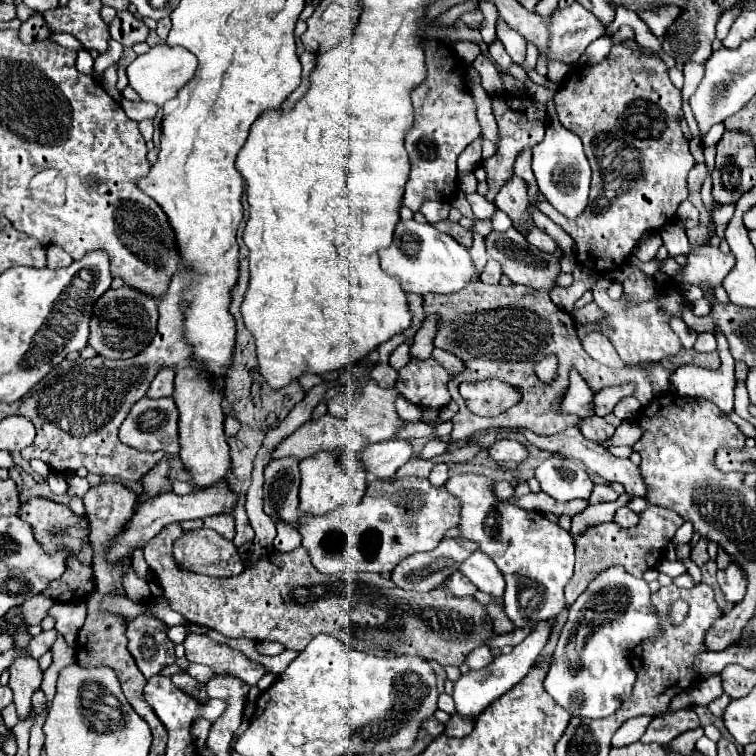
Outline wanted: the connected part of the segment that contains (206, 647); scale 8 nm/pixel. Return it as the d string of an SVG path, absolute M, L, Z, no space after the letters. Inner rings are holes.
M184 624L188 634L184 640L186 658L190 662L200 662L210 666L216 674L234 674L236 678L244 680L248 686L256 686L258 680L266 674L266 670L254 662L250 662L244 654L232 650L226 644L216 644L206 634L190 632L190 624Z

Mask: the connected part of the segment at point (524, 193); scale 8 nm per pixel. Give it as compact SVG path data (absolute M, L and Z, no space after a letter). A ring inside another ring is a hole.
M518 176L510 178L510 182L506 182L500 188L494 202L502 212L506 212L510 216L512 222L516 222L522 216L522 210L526 210L526 206L530 204L528 202L528 184Z

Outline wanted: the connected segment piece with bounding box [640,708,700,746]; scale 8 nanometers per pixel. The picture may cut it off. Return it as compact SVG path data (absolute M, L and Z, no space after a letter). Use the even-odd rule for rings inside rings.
M682 708L678 712L670 712L666 716L658 716L650 722L648 730L644 732L644 736L640 738L642 744L652 744L658 742L660 746L670 744L674 738L678 738L680 734L684 734L686 730L698 728L698 716L694 714L692 708Z

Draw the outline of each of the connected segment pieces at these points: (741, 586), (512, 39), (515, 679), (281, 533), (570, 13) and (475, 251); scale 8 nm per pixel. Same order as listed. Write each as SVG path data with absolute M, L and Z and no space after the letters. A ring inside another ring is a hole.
M734 560L728 562L728 568L718 570L718 584L728 604L738 604L746 594L746 574Z
M498 20L496 33L507 53L512 58L513 63L521 66L522 62L524 62L524 56L526 56L526 38L517 31L512 30L504 20Z
M550 618L550 620L544 620L544 622L538 622L536 630L532 634L528 634L524 638L524 642L520 642L518 646L514 646L514 650L510 654L500 654L496 656L486 668L482 670L470 670L466 674L462 674L456 682L454 682L454 692L452 692L452 700L456 704L456 716L468 716L468 718L478 718L492 702L496 702L502 694L506 694L512 686L516 686L526 674L528 670L532 668L532 664L536 664L536 658L540 656L548 636L550 636L550 630L554 626L556 618Z
M276 522L276 538L274 538L274 548L280 552L290 552L296 546L300 546L300 534L296 532L294 526L286 524L286 522Z
M574 2L564 10L556 10L554 18L548 20L550 26L550 50L546 56L538 56L538 74L546 76L548 60L562 60L572 64L588 48L590 42L606 34L606 24L602 24L588 8Z
M472 228L472 236L474 236L474 244L470 248L470 254L474 258L474 262L478 262L478 270L484 270L486 262L488 262L488 256L486 256L486 246L484 246L484 236L478 234L474 228Z

